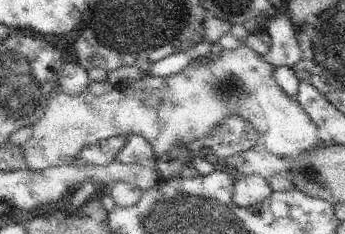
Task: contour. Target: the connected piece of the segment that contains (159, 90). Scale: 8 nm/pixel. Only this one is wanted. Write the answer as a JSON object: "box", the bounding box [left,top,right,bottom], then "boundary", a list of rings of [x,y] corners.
{"box":[22,44,323,181],"boundary":[[[242,44],[240,48],[236,48],[235,50],[222,50],[220,58],[212,63],[197,65],[191,62],[183,72],[171,77],[152,77],[149,75],[150,72],[147,72],[143,78],[133,80],[125,86],[118,88],[113,87],[108,92],[101,95],[95,95],[90,92],[86,92],[81,95],[67,95],[62,91],[52,91],[47,102],[44,116],[32,125],[32,136],[30,137],[30,140],[22,147],[22,154],[24,160],[26,161],[27,168],[31,171],[41,171],[47,169],[48,167],[61,167],[62,165],[68,165],[72,160],[77,158],[84,148],[89,147],[91,144],[96,144],[98,141],[106,140],[108,137],[117,137],[120,135],[126,136],[130,133],[143,136],[146,140],[149,140],[159,158],[162,154],[177,144],[184,144],[187,147],[192,141],[209,135],[212,127],[220,124],[224,117],[230,115],[240,115],[242,118],[245,118],[248,122],[250,122],[250,124],[252,124],[252,126],[256,129],[256,132],[258,132],[257,143],[254,147],[246,151],[246,170],[250,168],[250,174],[256,173],[257,175],[263,176],[268,181],[276,175],[289,175],[293,162],[300,155],[303,155],[306,151],[311,151],[313,148],[316,148],[318,145],[322,145],[323,143],[320,137],[318,137],[318,127],[314,124],[314,121],[310,118],[310,116],[308,116],[308,113],[302,108],[302,105],[295,99],[291,99],[289,96],[286,96],[286,94],[283,93],[283,90],[275,83],[273,77],[275,68],[276,67],[272,66],[270,63],[264,62],[262,57],[254,49],[251,49],[248,45]]]}

